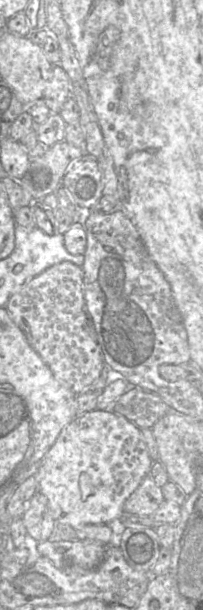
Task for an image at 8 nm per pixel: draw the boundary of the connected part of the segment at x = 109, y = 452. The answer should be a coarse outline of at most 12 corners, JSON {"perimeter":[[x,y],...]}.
{"perimeter":[[95,409],[40,462],[55,524],[119,522],[153,462],[140,429]]}

